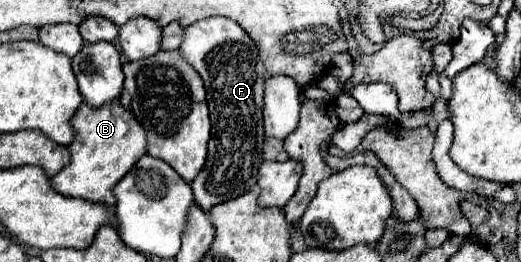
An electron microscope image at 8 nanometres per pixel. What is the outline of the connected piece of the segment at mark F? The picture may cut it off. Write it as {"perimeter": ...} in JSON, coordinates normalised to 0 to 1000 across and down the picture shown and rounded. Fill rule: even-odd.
{"perimeter":[[[401,69],[355,107],[344,198],[386,282],[397,344],[405,443],[401,588],[390,649],[367,695],[374,771],[401,809],[405,786],[455,756],[493,702],[493,641],[501,634],[505,573],[505,328],[509,252],[497,229],[489,160],[474,122],[436,76]],[[409,298],[409,336],[405,336]]]}

